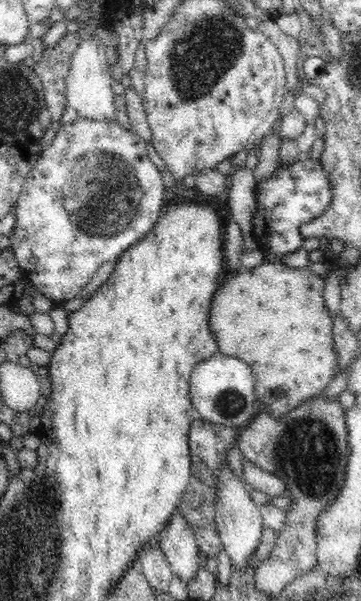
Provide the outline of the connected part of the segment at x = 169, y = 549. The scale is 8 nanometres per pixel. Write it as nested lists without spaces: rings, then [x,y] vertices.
[[[173,513],[171,520],[161,531],[157,539],[166,560],[171,564],[172,573],[187,585],[199,572],[199,548],[194,529],[179,513]]]

